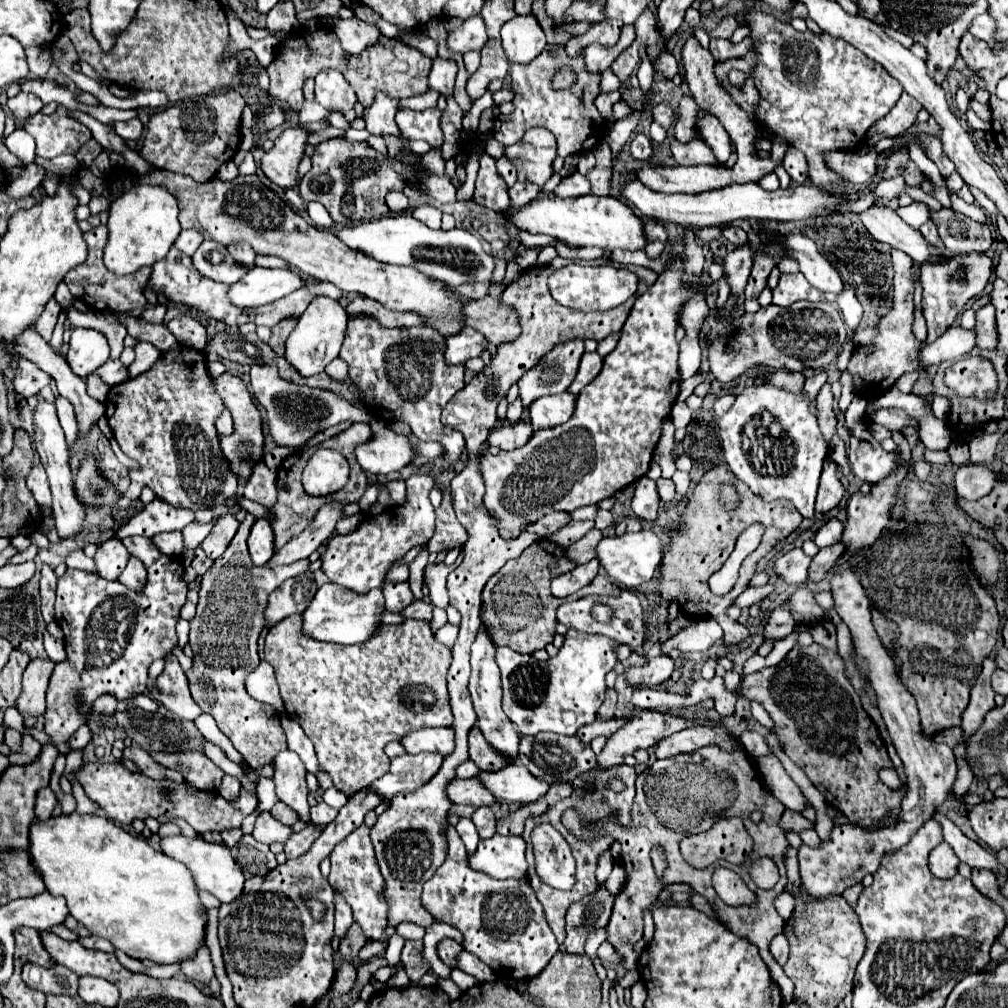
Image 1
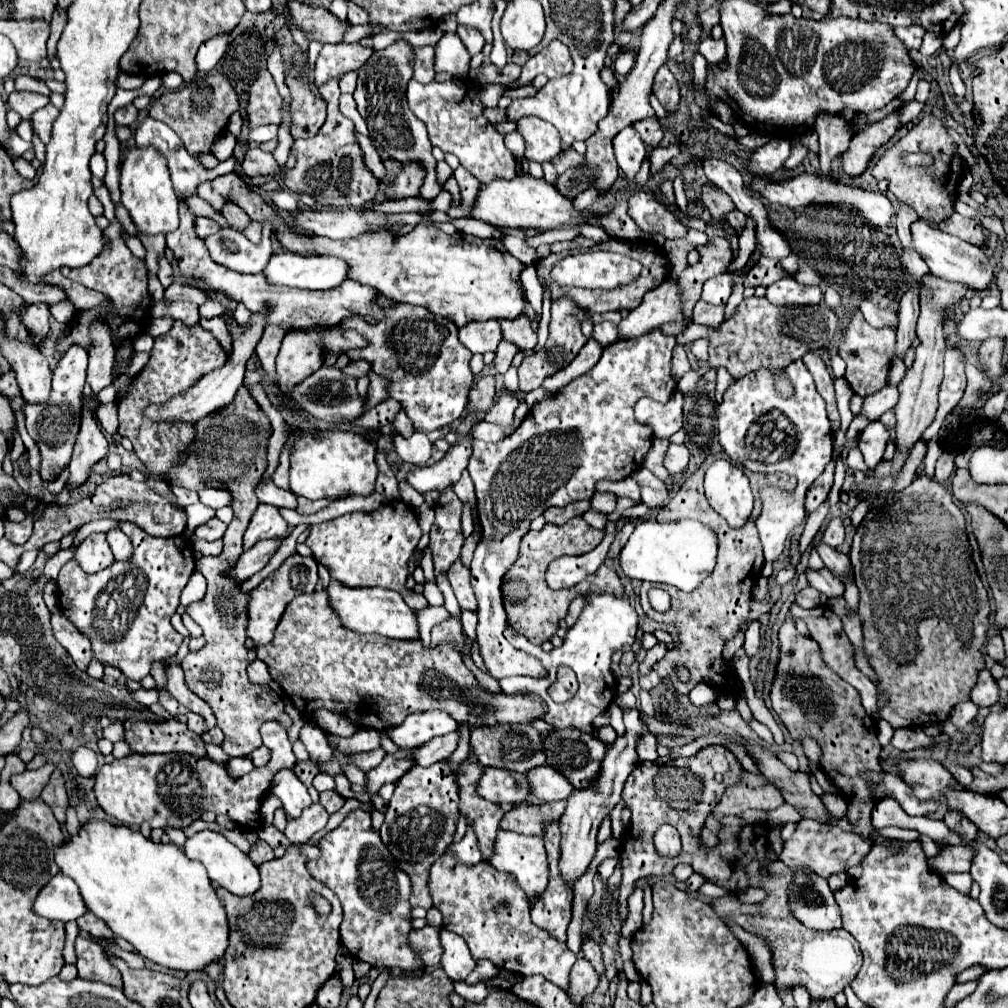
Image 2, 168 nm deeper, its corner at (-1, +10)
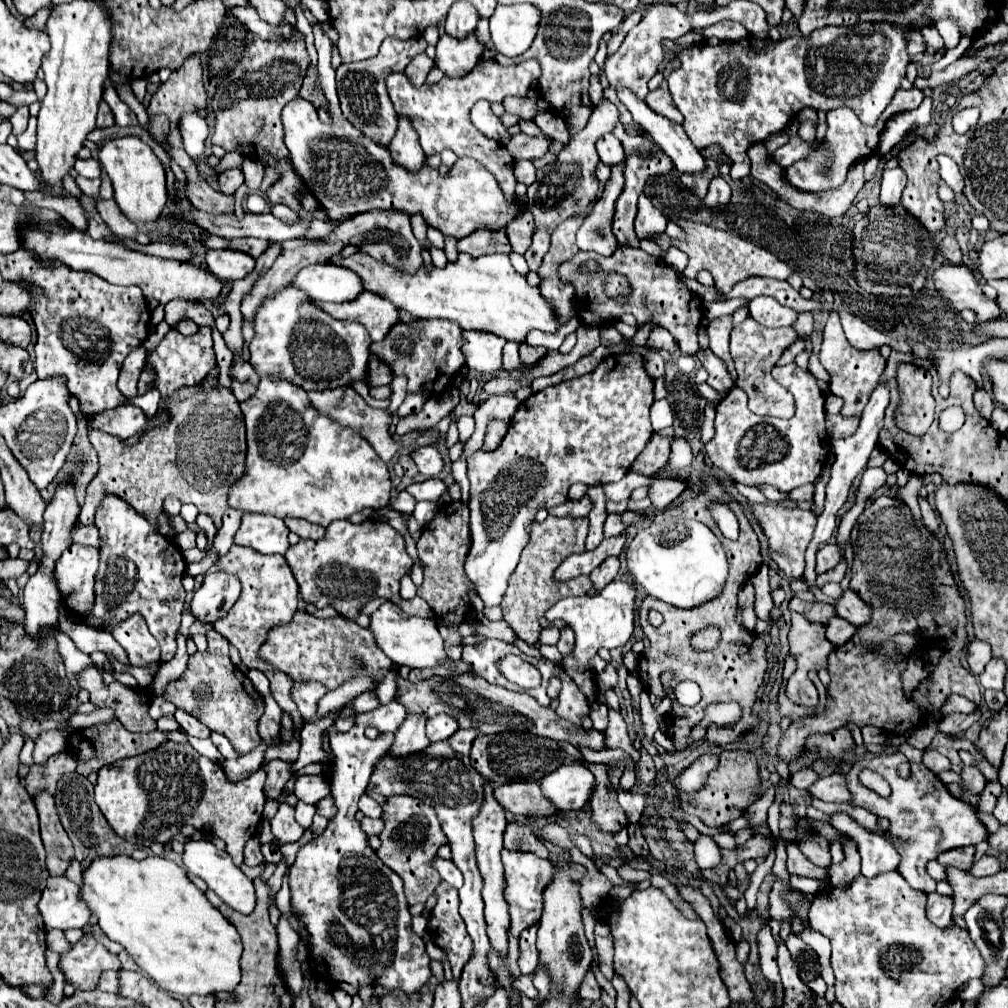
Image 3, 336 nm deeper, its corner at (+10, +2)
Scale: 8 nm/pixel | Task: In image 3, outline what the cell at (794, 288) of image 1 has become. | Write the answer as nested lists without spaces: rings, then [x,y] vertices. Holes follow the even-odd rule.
[[[760,296],[750,302],[750,316],[756,322],[760,322],[762,326],[782,328],[782,326],[792,326],[792,322],[796,320],[798,314],[794,310],[778,304],[774,298]]]

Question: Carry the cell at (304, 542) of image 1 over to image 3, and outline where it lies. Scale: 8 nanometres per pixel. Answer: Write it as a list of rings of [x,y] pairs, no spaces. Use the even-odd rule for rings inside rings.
[[[210,572],[204,576],[202,586],[196,590],[190,612],[202,624],[214,624],[224,618],[236,598],[240,596],[240,582],[236,576],[224,572]]]

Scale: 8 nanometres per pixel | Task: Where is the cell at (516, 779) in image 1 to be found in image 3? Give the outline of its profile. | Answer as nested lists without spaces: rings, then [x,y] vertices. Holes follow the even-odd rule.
[[[572,762],[548,774],[540,782],[540,786],[556,808],[564,812],[576,812],[590,802],[596,788],[596,780],[584,764]]]

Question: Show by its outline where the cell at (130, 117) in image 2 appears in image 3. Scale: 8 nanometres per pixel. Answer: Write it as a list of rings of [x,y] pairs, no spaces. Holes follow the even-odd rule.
[[[100,102],[96,126],[98,126],[98,128],[110,128],[110,126],[114,126],[114,116],[112,116],[112,110],[108,108],[106,102]]]

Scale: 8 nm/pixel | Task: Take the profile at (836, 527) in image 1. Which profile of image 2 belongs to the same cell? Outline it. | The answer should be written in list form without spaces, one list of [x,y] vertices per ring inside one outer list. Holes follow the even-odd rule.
[[[833,516],[833,518],[829,520],[829,524],[827,524],[821,540],[823,540],[825,544],[829,544],[831,548],[837,548],[837,546],[843,544],[843,540],[845,540],[845,526],[843,526],[843,522],[841,522],[839,516]]]

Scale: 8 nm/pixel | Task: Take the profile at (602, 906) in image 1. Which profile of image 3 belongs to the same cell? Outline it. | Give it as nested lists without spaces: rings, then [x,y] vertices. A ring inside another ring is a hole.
[[[588,972],[584,982],[582,982],[582,986],[580,986],[580,998],[596,1002],[596,1000],[600,1000],[600,992],[602,992],[602,988],[598,986],[596,978],[592,976],[592,972]]]

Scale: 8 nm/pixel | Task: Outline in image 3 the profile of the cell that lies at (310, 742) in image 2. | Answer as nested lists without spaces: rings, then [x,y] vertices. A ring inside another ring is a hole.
[[[232,546],[228,550],[228,554],[224,554],[215,564],[218,569],[226,574],[234,574],[238,576],[240,584],[242,584],[242,594],[236,600],[236,604],[230,608],[228,616],[220,622],[214,624],[214,630],[220,632],[224,638],[228,638],[228,642],[232,642],[238,652],[242,662],[248,668],[256,668],[260,672],[264,672],[270,680],[270,690],[274,700],[280,704],[282,710],[290,712],[294,718],[294,724],[300,724],[300,712],[296,708],[296,704],[290,698],[290,688],[292,688],[292,678],[288,678],[282,670],[276,670],[274,666],[268,666],[266,662],[262,662],[258,650],[260,646],[266,642],[268,632],[274,626],[286,624],[292,620],[294,612],[296,612],[296,604],[298,604],[298,584],[296,578],[286,562],[284,556],[274,554],[274,556],[264,556],[252,548],[244,548],[244,546]]]

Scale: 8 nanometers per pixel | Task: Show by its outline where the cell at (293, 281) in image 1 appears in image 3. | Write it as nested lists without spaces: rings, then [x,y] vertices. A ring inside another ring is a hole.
[[[312,264],[298,272],[294,284],[316,302],[352,302],[364,292],[360,276],[338,264]]]

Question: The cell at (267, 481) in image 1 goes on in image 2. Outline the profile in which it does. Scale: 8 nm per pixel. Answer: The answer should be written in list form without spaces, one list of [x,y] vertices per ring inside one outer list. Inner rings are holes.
[[[269,478],[267,482],[259,482],[255,486],[255,494],[259,498],[259,502],[265,502],[265,504],[273,504],[273,506],[287,506],[287,508],[297,508],[297,500],[291,492],[287,490],[281,490],[273,484],[273,480]]]

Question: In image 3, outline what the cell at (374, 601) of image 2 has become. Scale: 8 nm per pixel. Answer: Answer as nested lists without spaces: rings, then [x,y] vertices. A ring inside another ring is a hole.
[[[392,602],[382,604],[370,618],[372,618],[370,630],[374,632],[378,648],[396,664],[375,690],[381,705],[390,703],[394,698],[397,687],[395,673],[400,666],[408,666],[408,668],[438,668],[438,666],[446,666],[454,676],[458,676],[458,674],[474,674],[472,666],[466,664],[462,658],[458,662],[452,662],[446,656],[444,640],[440,638],[440,632],[436,628],[436,620],[434,618],[408,616],[406,612],[402,612]]]

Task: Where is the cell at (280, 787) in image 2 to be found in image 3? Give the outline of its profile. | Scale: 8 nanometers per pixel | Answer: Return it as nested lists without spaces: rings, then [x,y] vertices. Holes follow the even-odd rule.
[[[280,804],[276,816],[270,820],[270,828],[274,834],[274,844],[284,846],[288,842],[296,842],[302,838],[304,828],[294,820],[294,808],[288,804]]]

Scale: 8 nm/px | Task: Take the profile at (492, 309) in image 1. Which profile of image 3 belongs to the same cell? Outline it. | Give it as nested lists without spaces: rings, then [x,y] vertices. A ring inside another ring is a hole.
[[[520,344],[520,360],[526,364],[526,366],[536,366],[540,362],[540,358],[544,358],[548,350],[544,346],[526,346],[526,344]]]

